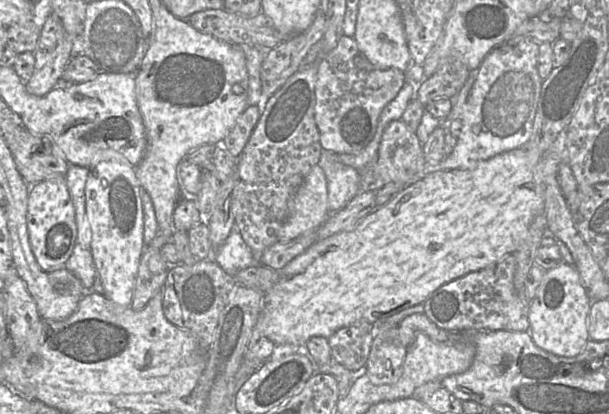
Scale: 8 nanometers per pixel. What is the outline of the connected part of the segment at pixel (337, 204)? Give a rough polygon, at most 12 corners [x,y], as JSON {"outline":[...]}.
{"outline":[[322,149],[329,214],[360,193],[359,171]]}

